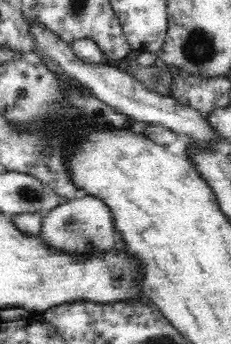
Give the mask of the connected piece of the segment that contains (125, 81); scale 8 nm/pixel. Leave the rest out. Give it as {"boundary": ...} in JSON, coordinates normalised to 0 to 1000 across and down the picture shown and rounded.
{"boundary":[[[100,49],[117,87],[143,110],[143,148],[177,163],[190,183],[208,183],[208,189],[229,183],[229,198],[238,198],[238,212],[251,221],[290,218],[290,224],[325,230],[351,250],[390,259],[411,282],[424,282],[489,317],[558,334],[584,352],[706,363],[766,387],[805,387],[831,404],[913,404],[913,398],[926,398],[922,378],[896,360],[896,349],[853,320],[775,299],[736,276],[719,279],[645,265],[602,235],[567,227],[558,215],[498,192],[472,192],[463,183],[429,189],[368,183],[325,160],[307,128],[247,102],[242,90],[212,84],[160,58]]]}

